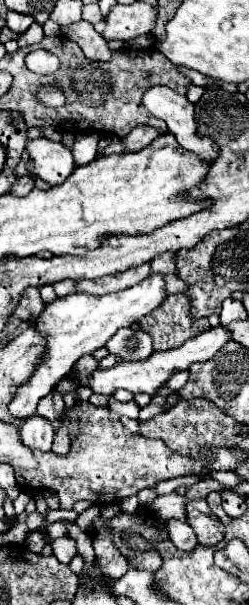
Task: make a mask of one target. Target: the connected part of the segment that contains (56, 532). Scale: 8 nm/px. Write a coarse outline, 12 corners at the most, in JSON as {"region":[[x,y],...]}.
{"region":[[59,520],[47,527],[51,541],[68,536],[66,520]]}

